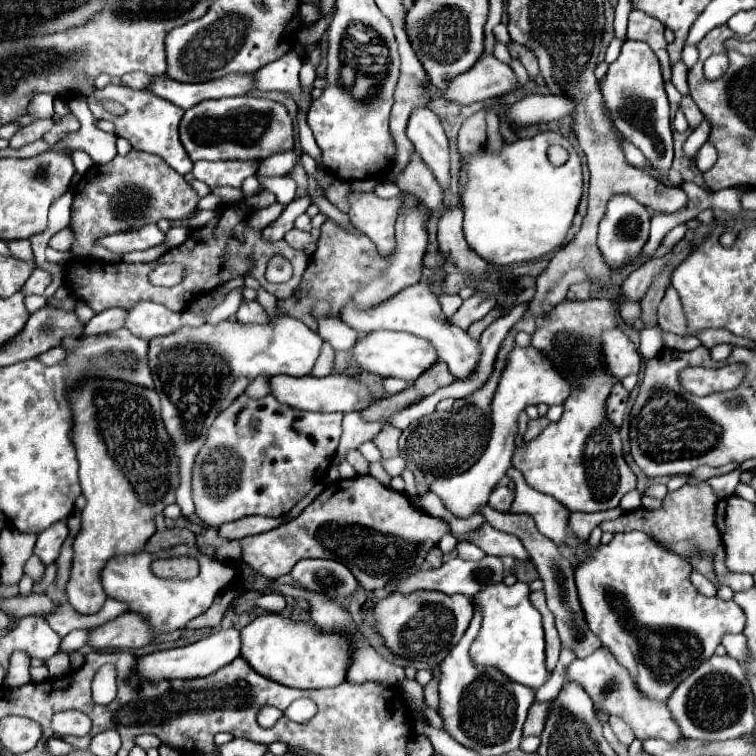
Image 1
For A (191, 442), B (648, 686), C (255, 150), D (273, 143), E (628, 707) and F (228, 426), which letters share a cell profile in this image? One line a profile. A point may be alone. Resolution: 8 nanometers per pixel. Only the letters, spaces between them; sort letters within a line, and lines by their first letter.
A
B
C D
E
F

